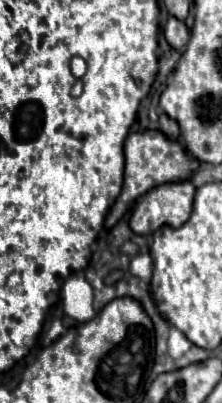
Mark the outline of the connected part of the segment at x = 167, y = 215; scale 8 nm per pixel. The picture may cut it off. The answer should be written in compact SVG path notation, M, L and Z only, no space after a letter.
M192 182L162 184L146 192L134 206L130 216L130 228L136 234L152 234L160 226L180 228L192 212L196 188Z

